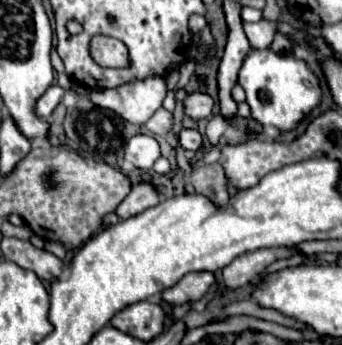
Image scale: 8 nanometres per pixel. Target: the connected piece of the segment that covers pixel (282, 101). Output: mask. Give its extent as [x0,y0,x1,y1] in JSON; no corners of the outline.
[238,50,322,130]

